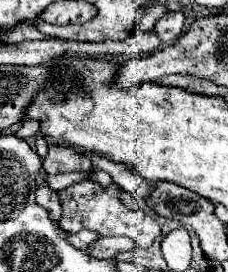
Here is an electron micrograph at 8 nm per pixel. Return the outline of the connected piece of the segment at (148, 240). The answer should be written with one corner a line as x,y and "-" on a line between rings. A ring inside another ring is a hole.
82,180
78,184
72,184
58,192
62,200
62,220
60,228
68,232
80,232
80,230
94,230
100,236
126,236
136,240
138,248
150,248
154,244
154,238
160,236
160,224
152,216
142,216
142,212
134,212
126,208
120,200
122,188
116,184
110,184
108,188
102,188
94,180

